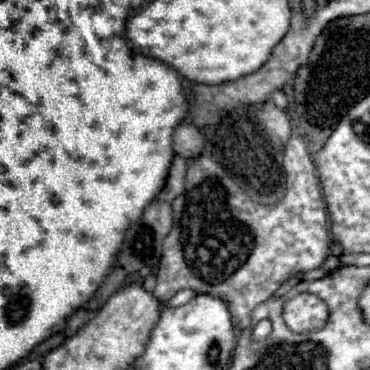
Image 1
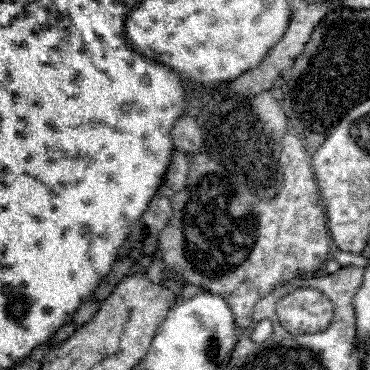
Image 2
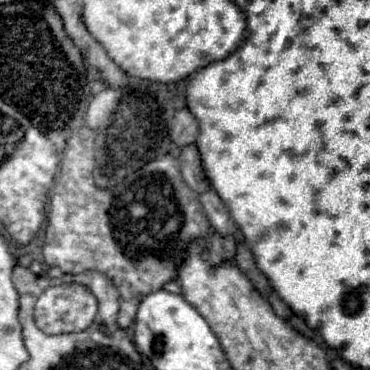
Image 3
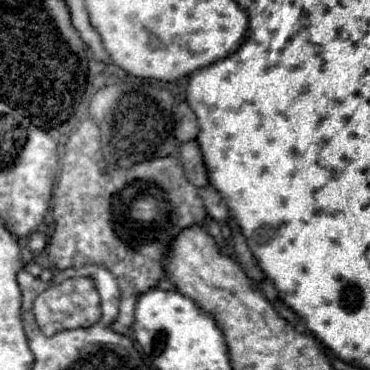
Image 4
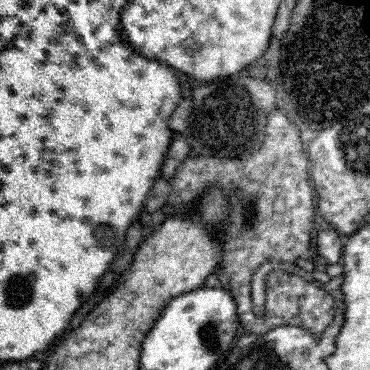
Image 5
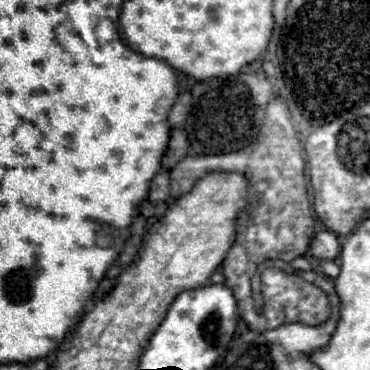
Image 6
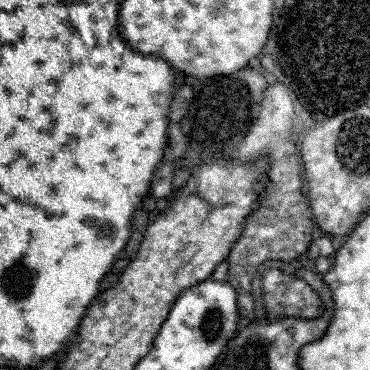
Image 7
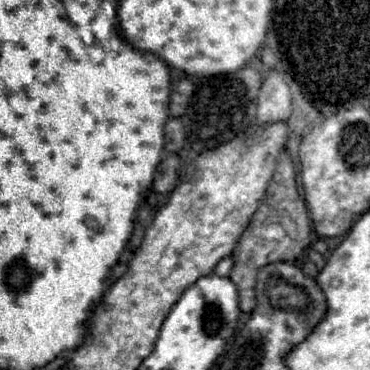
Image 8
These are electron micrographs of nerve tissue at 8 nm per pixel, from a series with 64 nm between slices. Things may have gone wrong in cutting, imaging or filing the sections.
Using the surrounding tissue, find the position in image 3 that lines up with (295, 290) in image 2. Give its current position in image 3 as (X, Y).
(74, 290)

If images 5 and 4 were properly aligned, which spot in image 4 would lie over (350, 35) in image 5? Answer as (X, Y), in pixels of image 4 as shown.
(19, 35)

